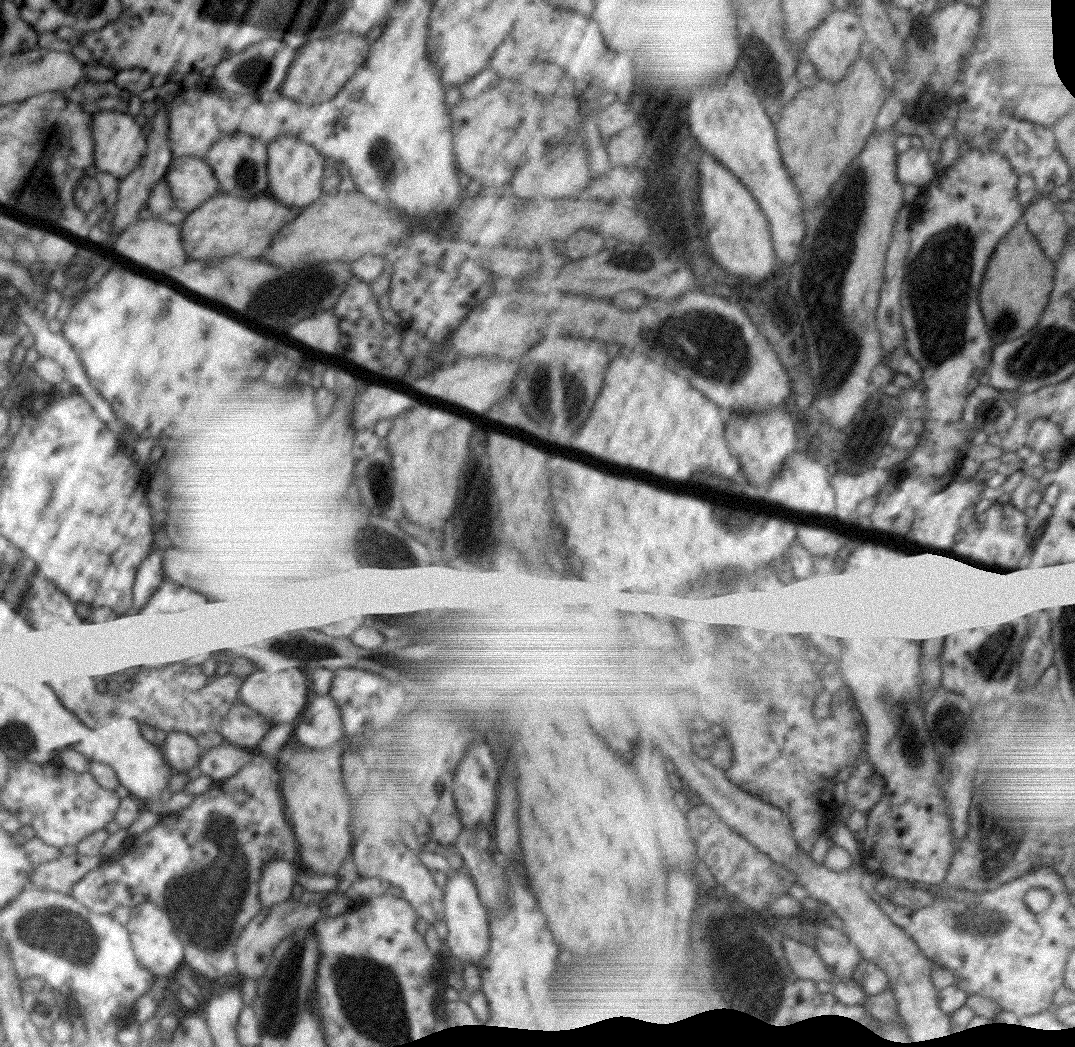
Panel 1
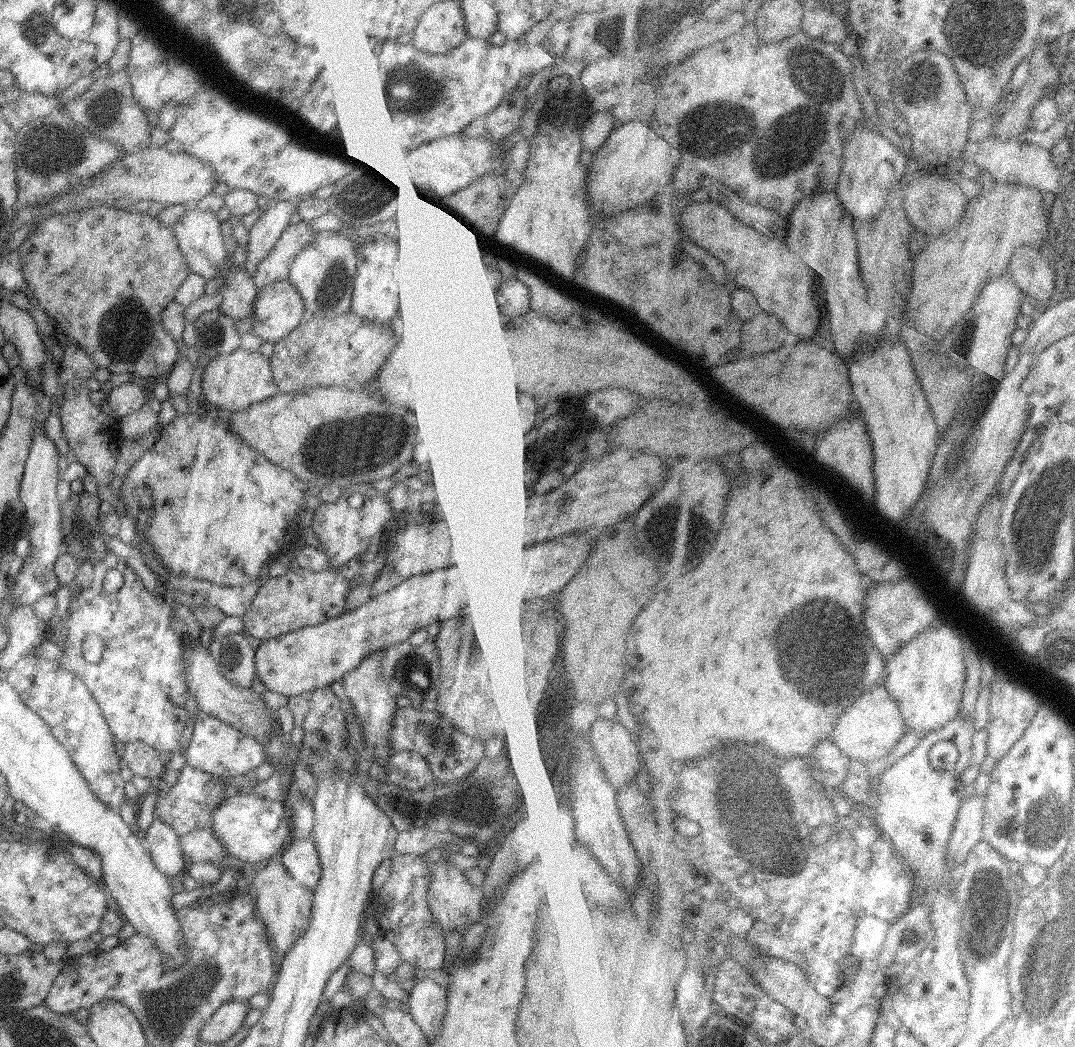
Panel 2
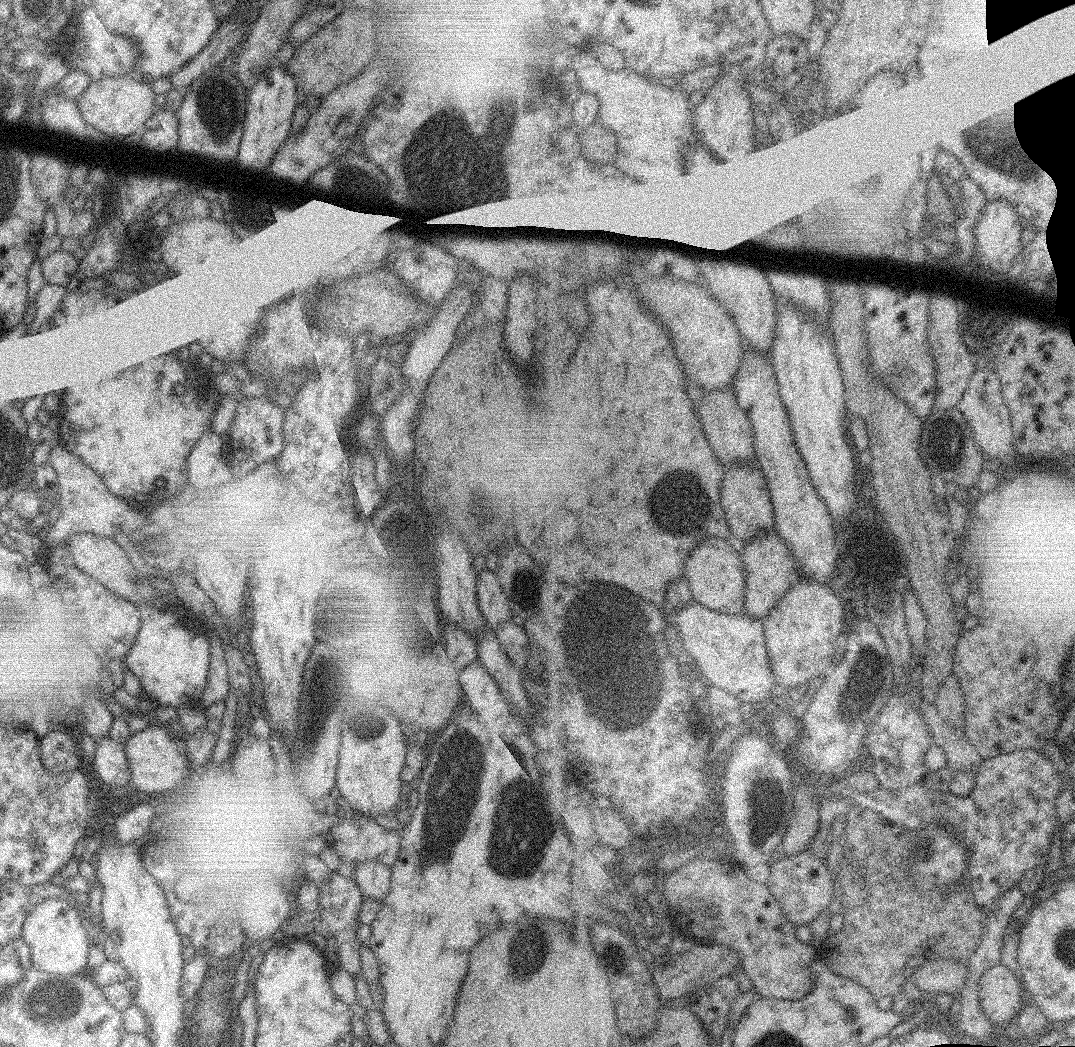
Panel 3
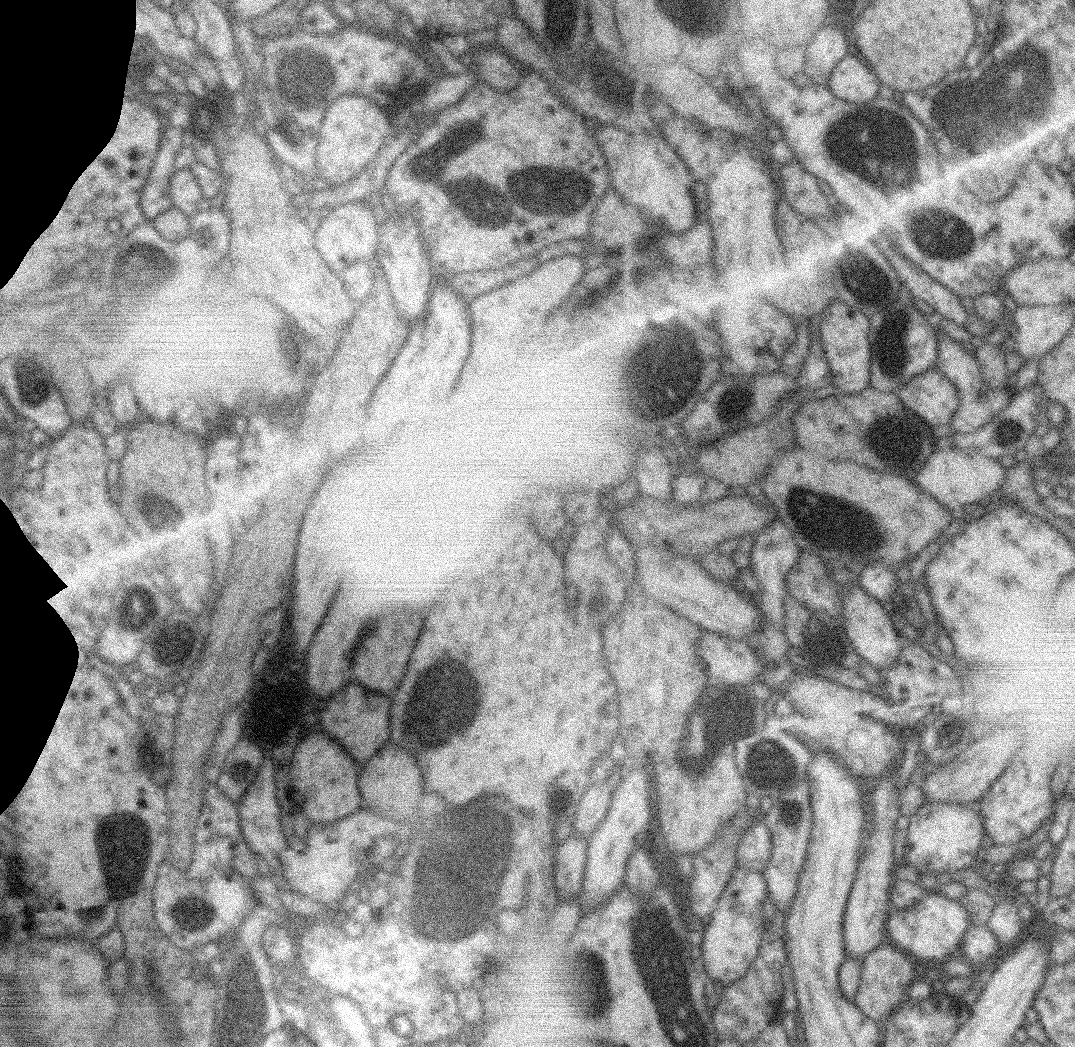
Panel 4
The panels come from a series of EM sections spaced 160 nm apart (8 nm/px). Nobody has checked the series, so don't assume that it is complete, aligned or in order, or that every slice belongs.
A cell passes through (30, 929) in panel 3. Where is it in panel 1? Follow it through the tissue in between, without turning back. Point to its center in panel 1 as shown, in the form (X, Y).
(155, 945)

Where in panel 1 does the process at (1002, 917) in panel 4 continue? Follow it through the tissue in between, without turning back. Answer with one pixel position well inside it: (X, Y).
(181, 751)

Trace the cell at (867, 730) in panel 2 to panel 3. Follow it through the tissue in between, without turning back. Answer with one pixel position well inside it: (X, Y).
(717, 573)

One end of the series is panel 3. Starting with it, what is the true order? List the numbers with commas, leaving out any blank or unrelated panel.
3, 4, 2, 1

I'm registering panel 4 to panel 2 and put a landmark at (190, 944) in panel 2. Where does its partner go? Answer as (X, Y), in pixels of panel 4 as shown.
(963, 1039)

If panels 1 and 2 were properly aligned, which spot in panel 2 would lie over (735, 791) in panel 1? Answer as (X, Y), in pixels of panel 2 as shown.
(760, 948)

